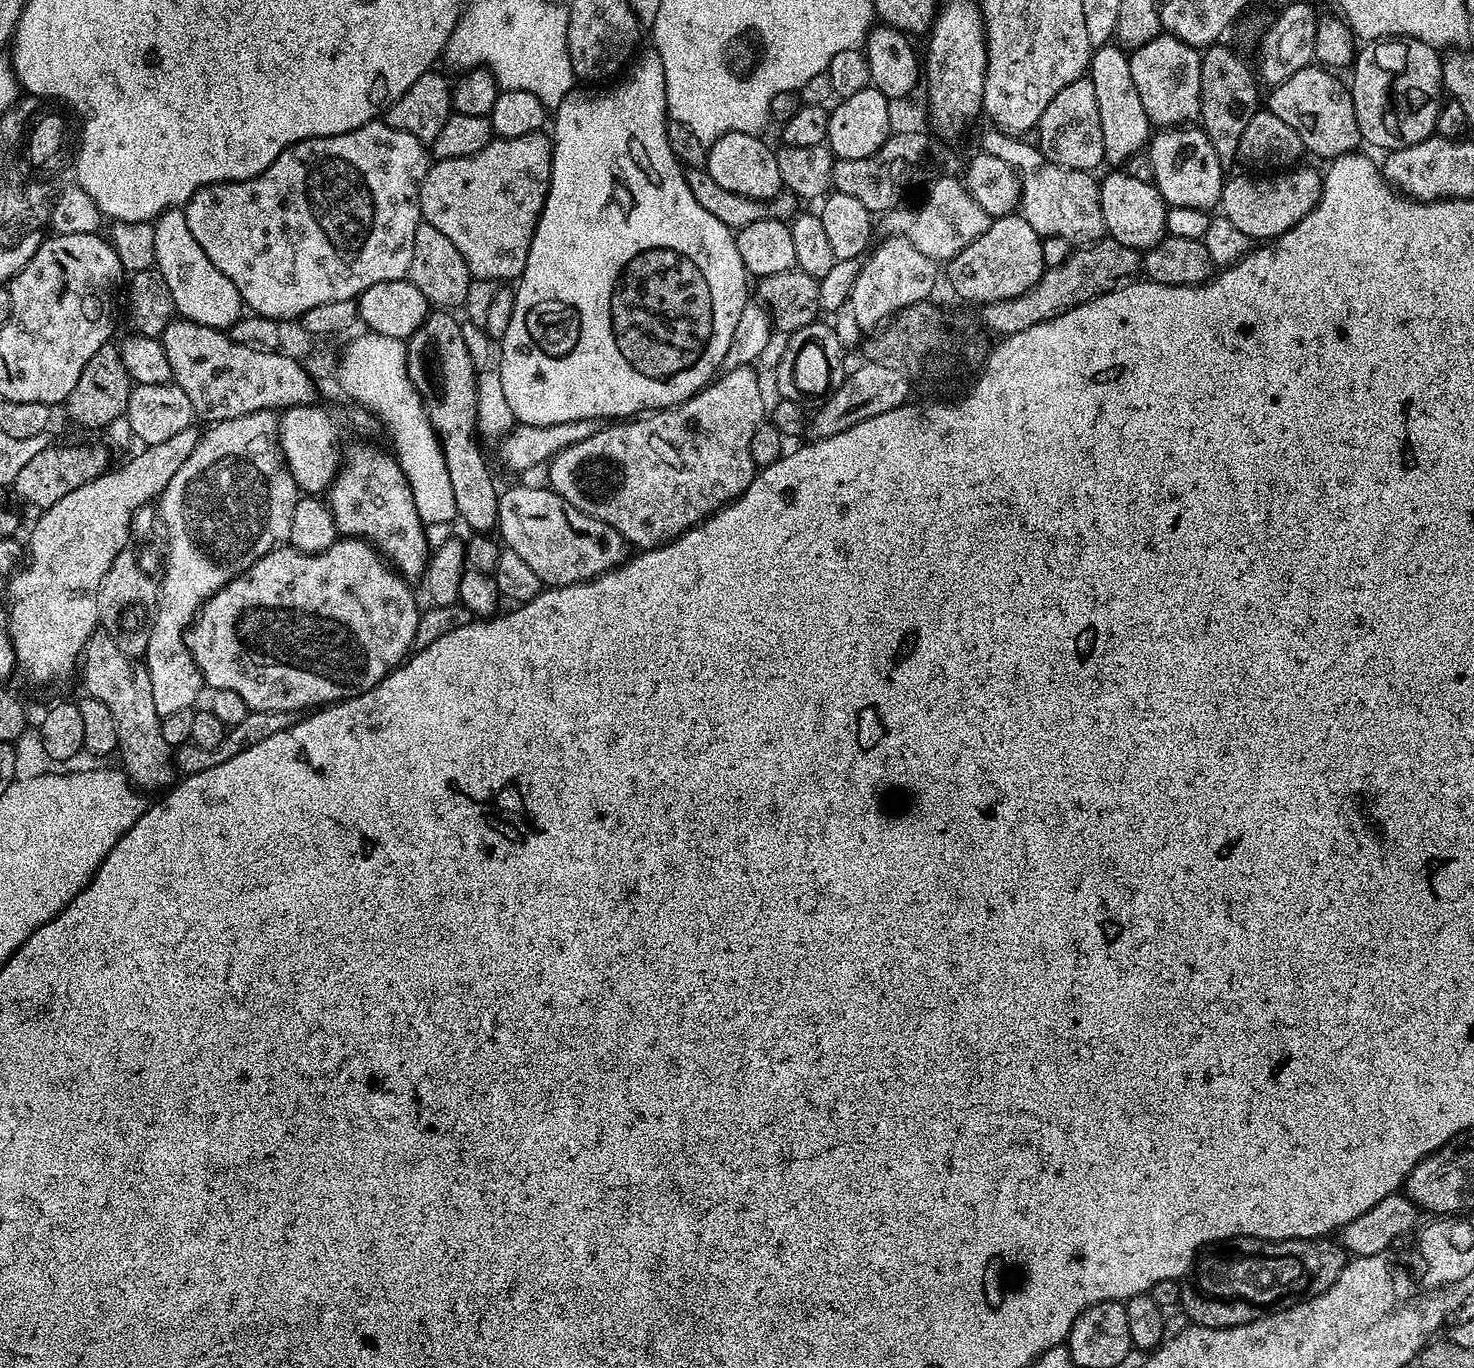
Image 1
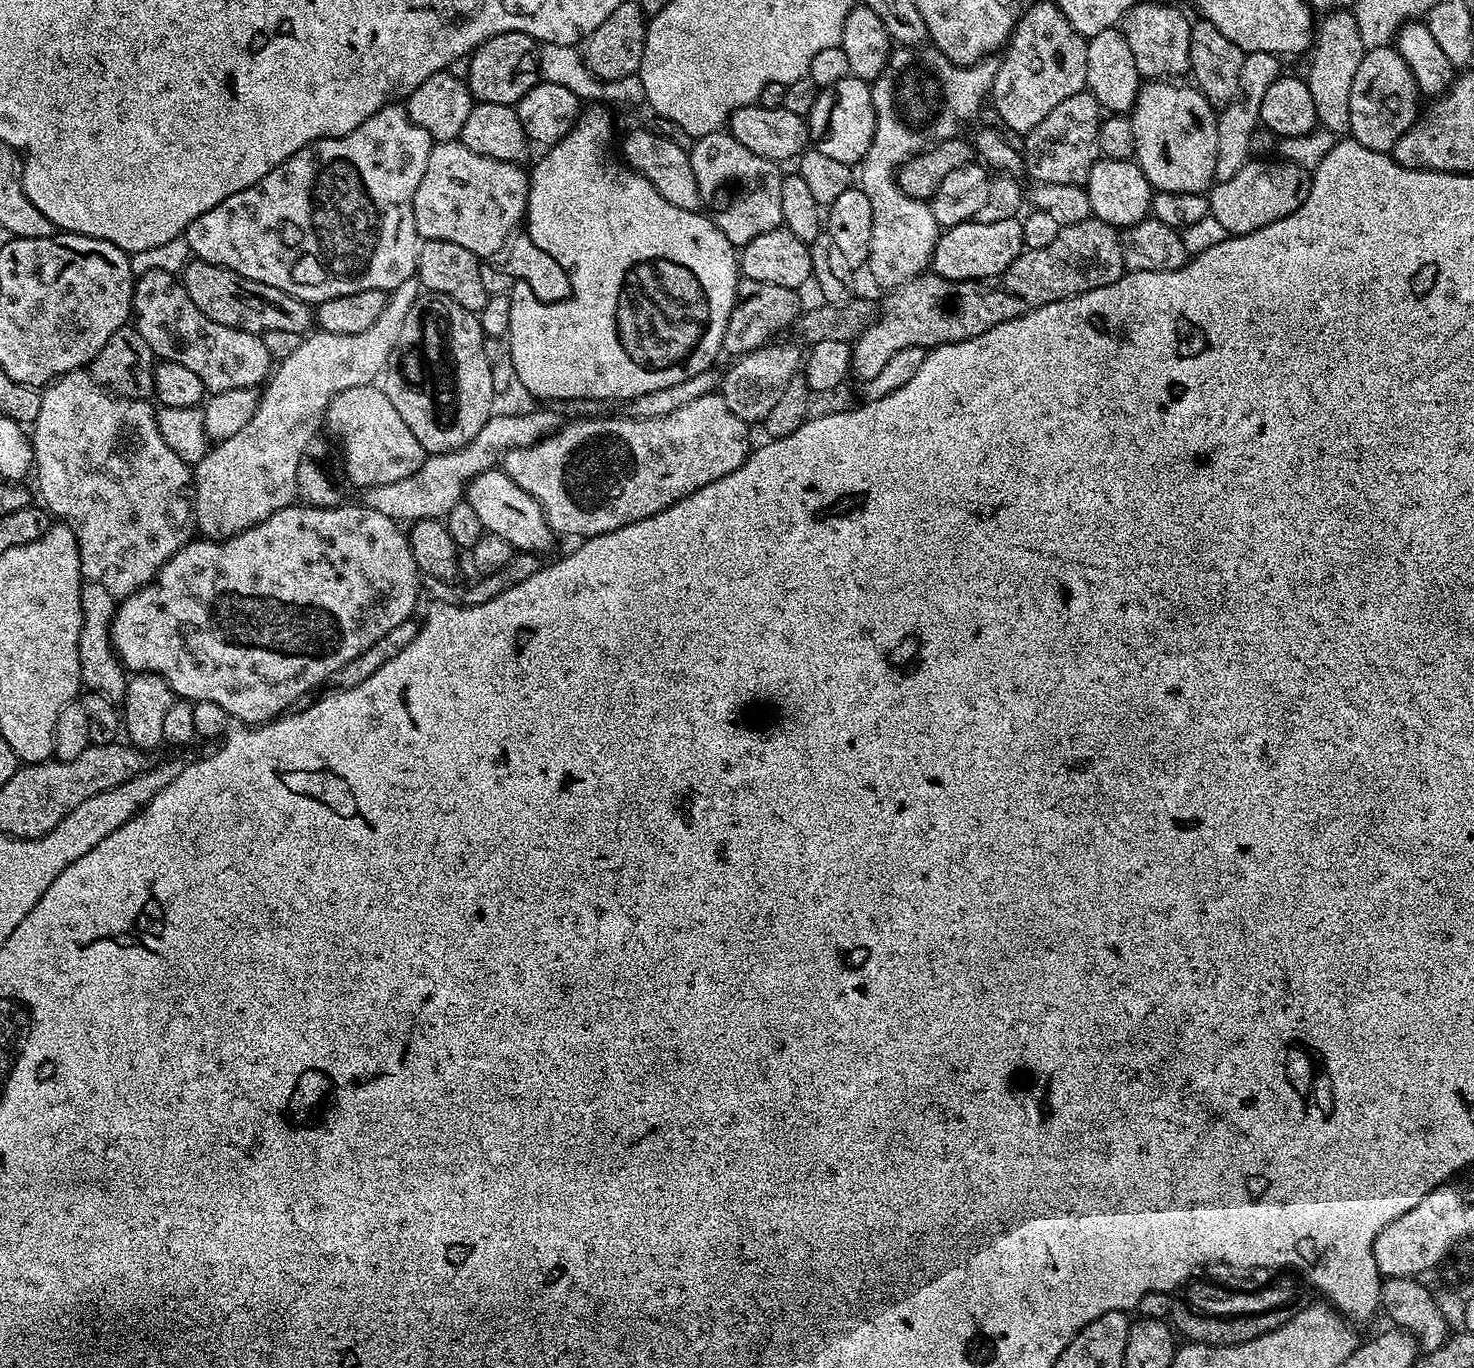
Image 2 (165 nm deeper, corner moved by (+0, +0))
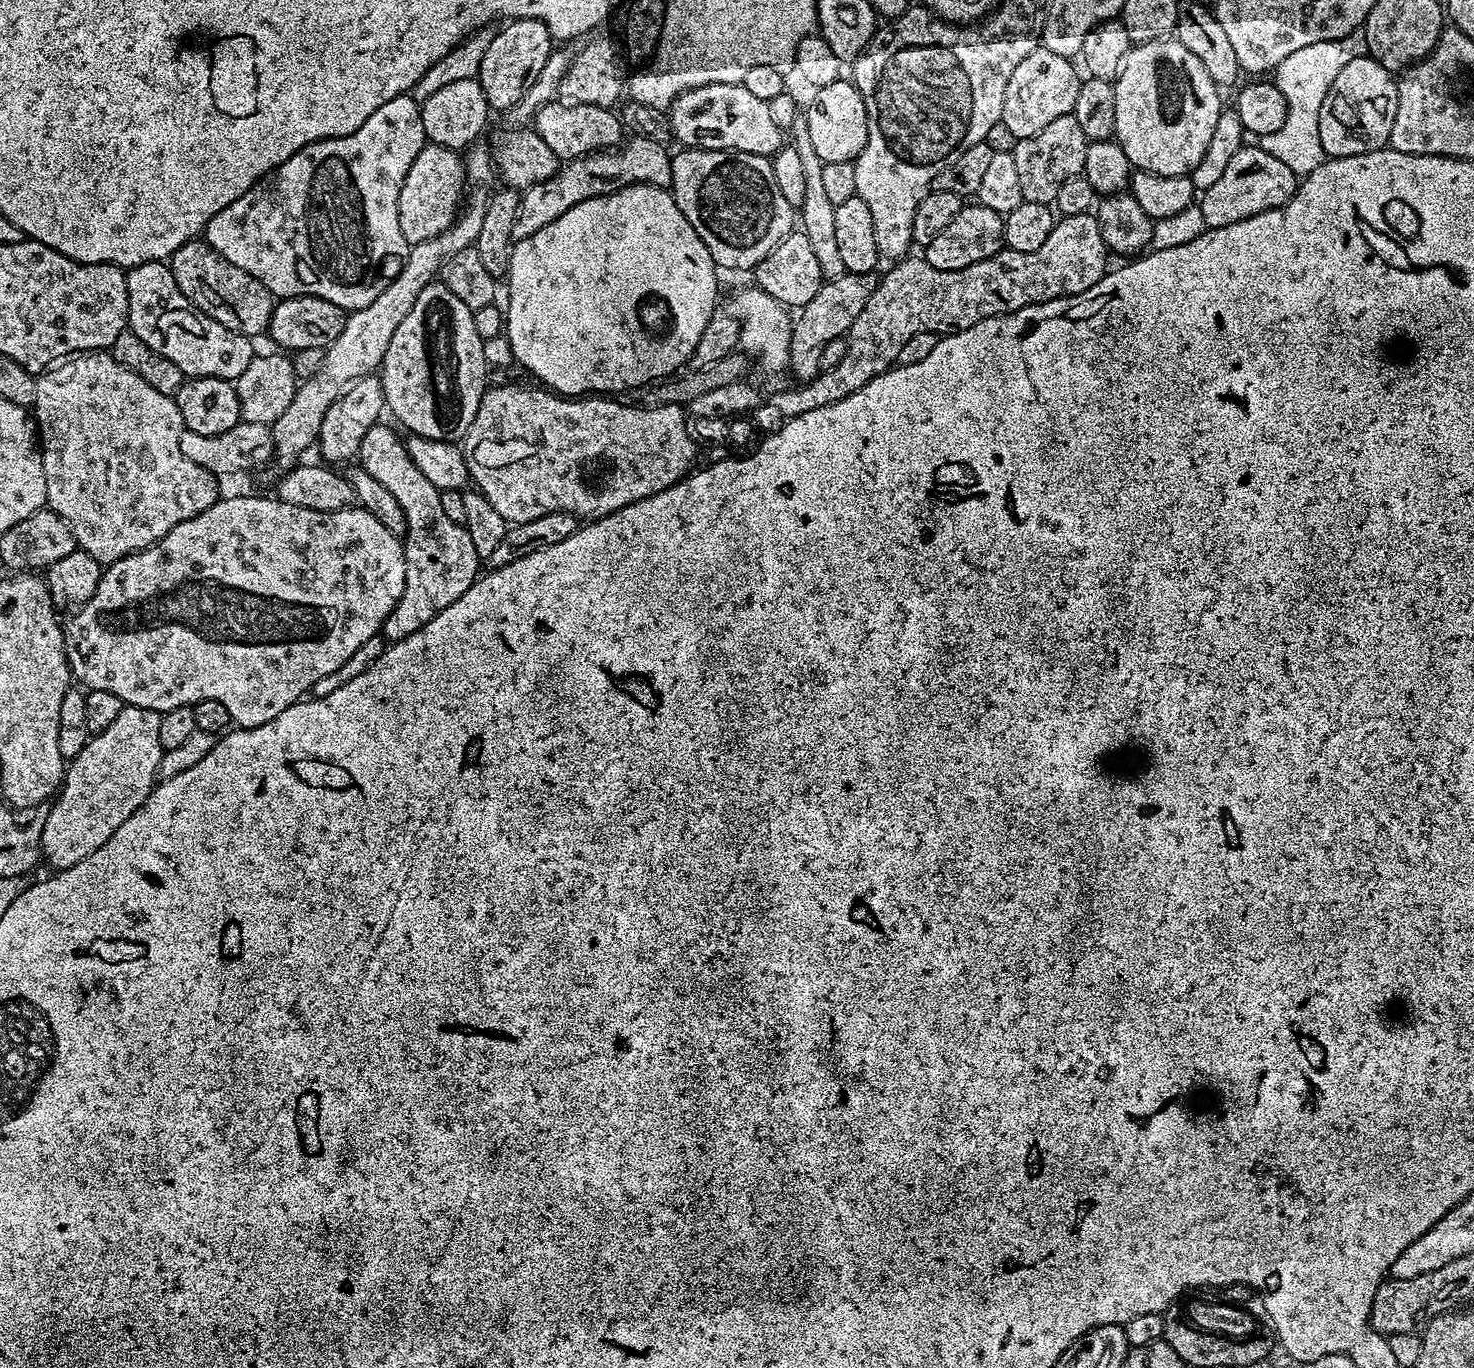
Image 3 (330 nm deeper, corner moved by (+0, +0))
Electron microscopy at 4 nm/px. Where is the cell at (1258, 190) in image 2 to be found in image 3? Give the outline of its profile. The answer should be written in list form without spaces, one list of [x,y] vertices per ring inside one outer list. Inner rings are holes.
[[[1241,146],[1238,154],[1230,158],[1226,170],[1214,182],[1214,186],[1203,189],[1199,193],[1198,203],[1202,210],[1202,218],[1206,218],[1206,226],[1221,228],[1234,222],[1242,222],[1246,218],[1254,218],[1254,214],[1262,214],[1266,210],[1274,210],[1286,202],[1296,192],[1298,177],[1290,166],[1283,164],[1279,158],[1266,154],[1259,146]]]

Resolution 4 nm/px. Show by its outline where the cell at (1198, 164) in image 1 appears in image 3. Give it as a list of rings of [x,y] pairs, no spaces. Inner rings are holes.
[[[1175,38],[1151,40],[1145,44],[1137,44],[1128,51],[1120,75],[1116,77],[1114,90],[1114,126],[1115,141],[1122,146],[1126,158],[1133,169],[1167,176],[1187,176],[1202,162],[1202,154],[1210,146],[1210,138],[1214,138],[1214,126],[1218,126],[1218,118],[1222,111],[1220,105],[1221,89],[1206,74],[1206,66],[1182,46]]]

